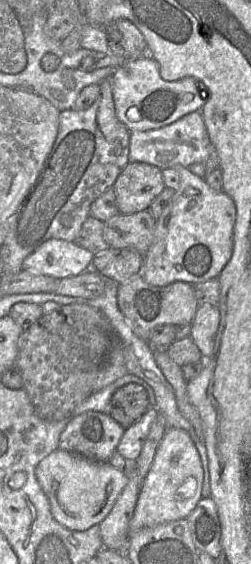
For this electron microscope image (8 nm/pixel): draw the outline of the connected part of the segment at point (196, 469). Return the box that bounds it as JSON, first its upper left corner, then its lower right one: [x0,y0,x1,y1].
[129,428,203,538]

